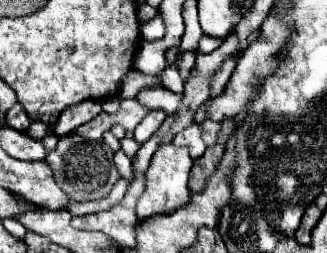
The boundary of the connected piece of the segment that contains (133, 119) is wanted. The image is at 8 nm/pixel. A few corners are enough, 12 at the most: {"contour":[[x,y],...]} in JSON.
{"contour":[[121,100],[73,134],[45,162],[75,202],[105,198],[119,180],[103,132],[133,130],[147,110]]}

